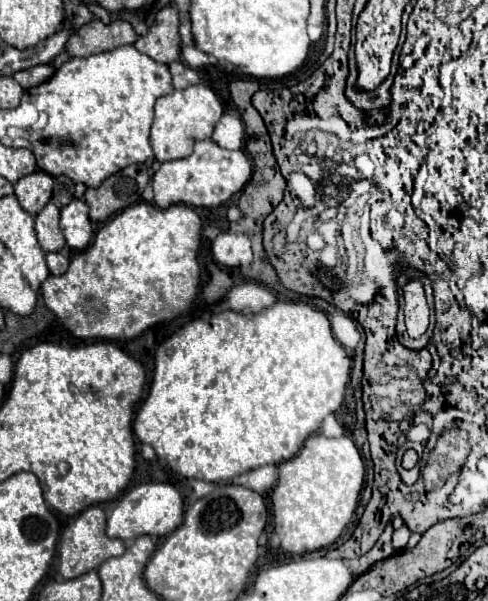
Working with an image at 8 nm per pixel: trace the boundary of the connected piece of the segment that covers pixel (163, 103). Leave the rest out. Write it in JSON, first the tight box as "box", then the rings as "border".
{"box":[151,81,224,162],"border":[[[200,81],[185,90],[161,96],[155,104],[155,120],[151,126],[151,148],[158,162],[179,160],[189,156],[193,144],[211,138],[211,132],[224,113],[224,105],[215,91]]]}

